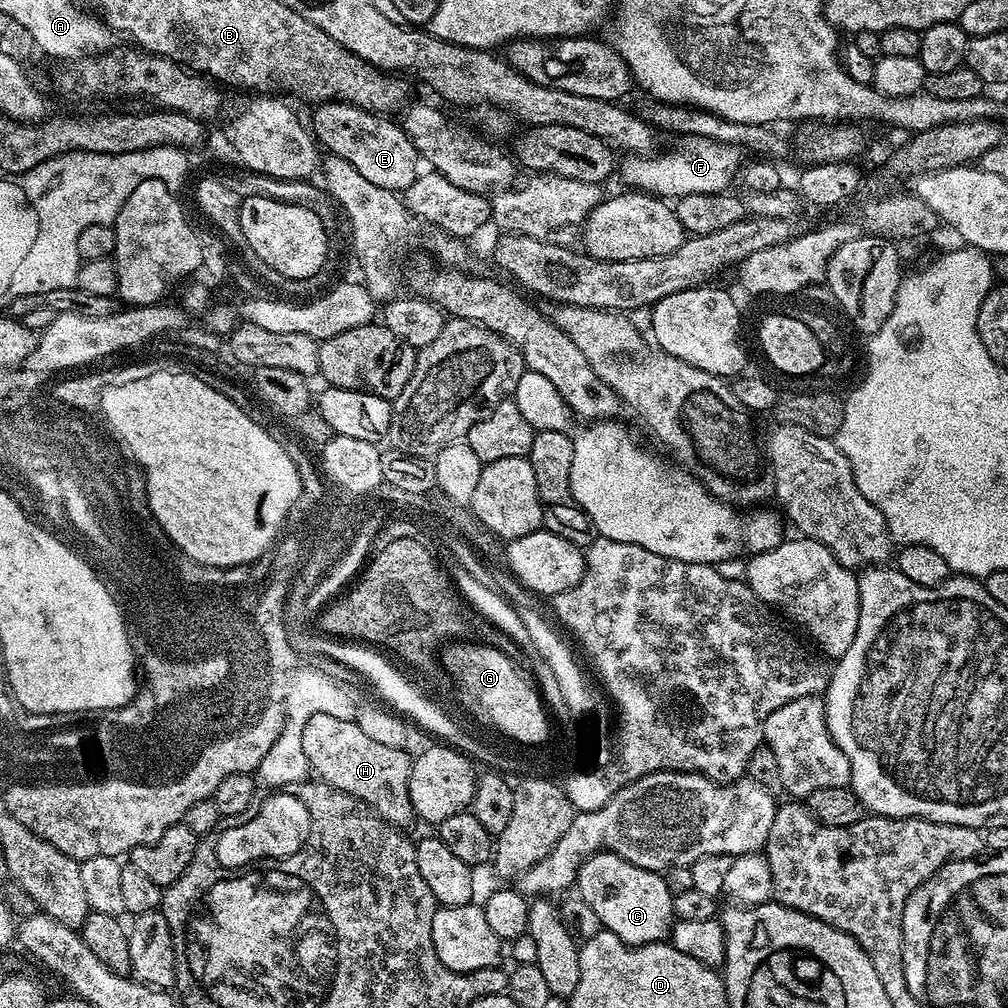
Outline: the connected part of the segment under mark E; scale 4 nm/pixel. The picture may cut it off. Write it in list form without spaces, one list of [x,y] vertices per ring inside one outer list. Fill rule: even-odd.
[[[324,102],[313,112],[316,113],[312,116],[310,128],[314,136],[328,147],[331,155],[350,162],[350,166],[354,166],[354,170],[358,170],[367,181],[397,194],[416,181],[418,153],[399,123],[391,124],[388,121],[391,119],[383,115],[343,102]]]

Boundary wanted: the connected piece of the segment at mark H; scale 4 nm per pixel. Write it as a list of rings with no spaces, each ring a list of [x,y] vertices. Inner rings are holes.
[[[315,712],[314,715],[309,716],[308,721],[304,723],[304,729],[302,730],[302,750],[306,750],[306,758],[308,759],[308,767],[313,773],[316,772],[323,783],[329,784],[331,788],[337,788],[340,792],[350,794],[356,800],[361,800],[364,804],[367,804],[376,815],[382,819],[388,821],[393,826],[405,826],[411,820],[414,820],[414,813],[412,810],[412,803],[408,801],[408,775],[412,773],[412,760],[410,756],[407,756],[408,752],[403,748],[391,749],[390,746],[379,745],[378,742],[374,742],[373,738],[368,737],[361,729],[359,723],[350,722],[351,719],[345,717],[332,716],[328,712]]]

